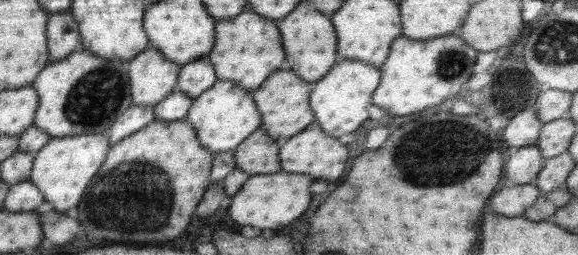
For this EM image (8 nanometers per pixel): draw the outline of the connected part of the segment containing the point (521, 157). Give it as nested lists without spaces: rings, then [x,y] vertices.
[[[535,144],[518,148],[515,154],[505,157],[501,187],[533,184],[546,159],[541,149]]]

